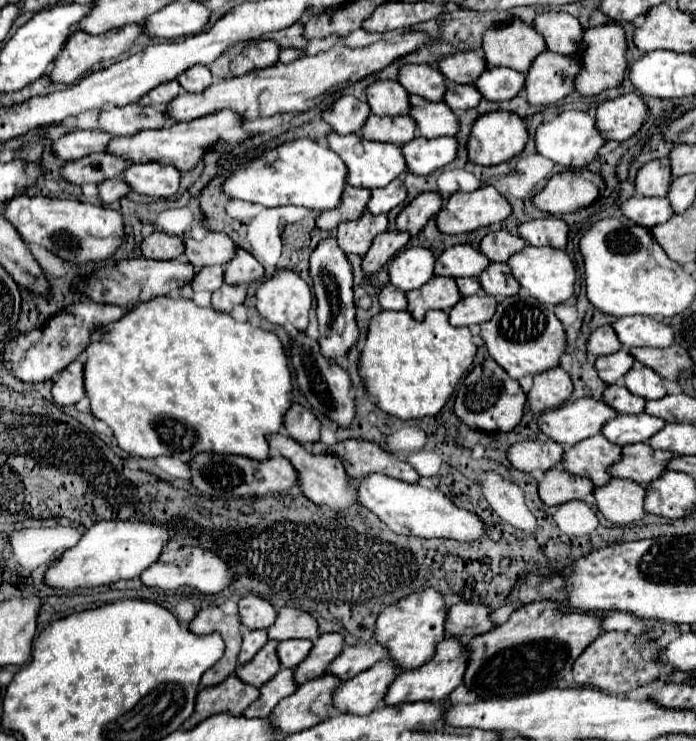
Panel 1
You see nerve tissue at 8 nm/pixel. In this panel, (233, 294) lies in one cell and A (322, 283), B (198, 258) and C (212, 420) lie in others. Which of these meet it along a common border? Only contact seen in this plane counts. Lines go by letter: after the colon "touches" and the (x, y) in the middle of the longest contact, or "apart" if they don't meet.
A: apart
B: apart
C: touches (220, 311)

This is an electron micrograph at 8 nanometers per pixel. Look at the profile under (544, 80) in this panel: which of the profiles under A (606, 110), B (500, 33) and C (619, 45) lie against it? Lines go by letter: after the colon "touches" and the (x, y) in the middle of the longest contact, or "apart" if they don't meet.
A: apart
B: touches (533, 60)
C: touches (578, 73)

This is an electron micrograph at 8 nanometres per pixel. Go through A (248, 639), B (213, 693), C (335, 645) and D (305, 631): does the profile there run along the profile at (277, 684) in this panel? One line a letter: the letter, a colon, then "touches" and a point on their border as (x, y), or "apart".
A: apart
B: touches (253, 701)
C: touches (293, 678)
D: apart

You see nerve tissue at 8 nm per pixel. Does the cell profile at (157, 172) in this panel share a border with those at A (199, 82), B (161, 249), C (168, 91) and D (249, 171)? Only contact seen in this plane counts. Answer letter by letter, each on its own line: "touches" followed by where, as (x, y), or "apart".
A: apart
B: apart
C: apart
D: apart

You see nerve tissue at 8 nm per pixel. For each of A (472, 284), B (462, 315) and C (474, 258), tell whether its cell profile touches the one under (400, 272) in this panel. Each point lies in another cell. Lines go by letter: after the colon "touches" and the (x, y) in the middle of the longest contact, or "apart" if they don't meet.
A: apart
B: apart
C: touches (434, 265)

